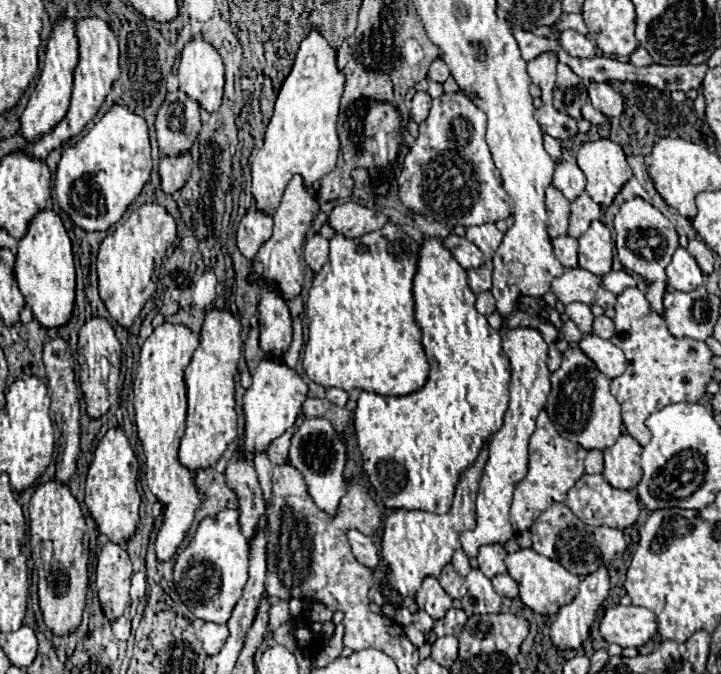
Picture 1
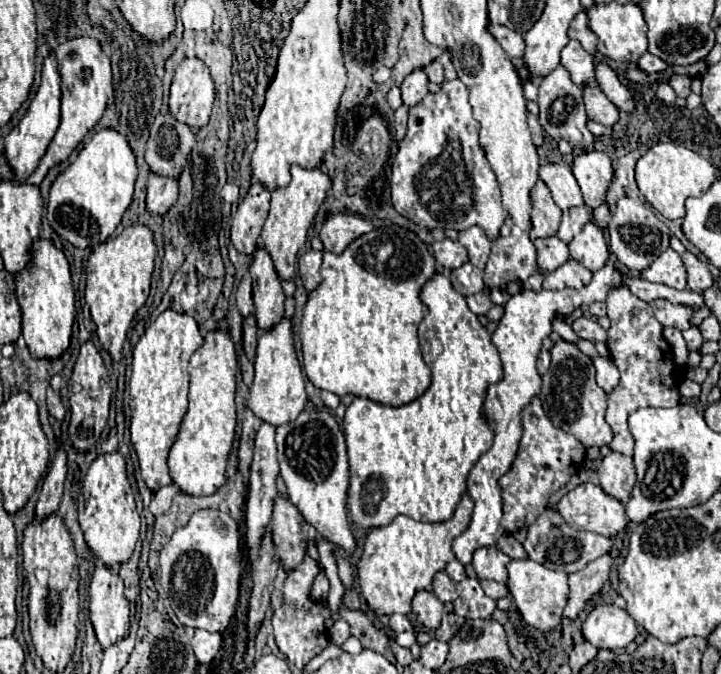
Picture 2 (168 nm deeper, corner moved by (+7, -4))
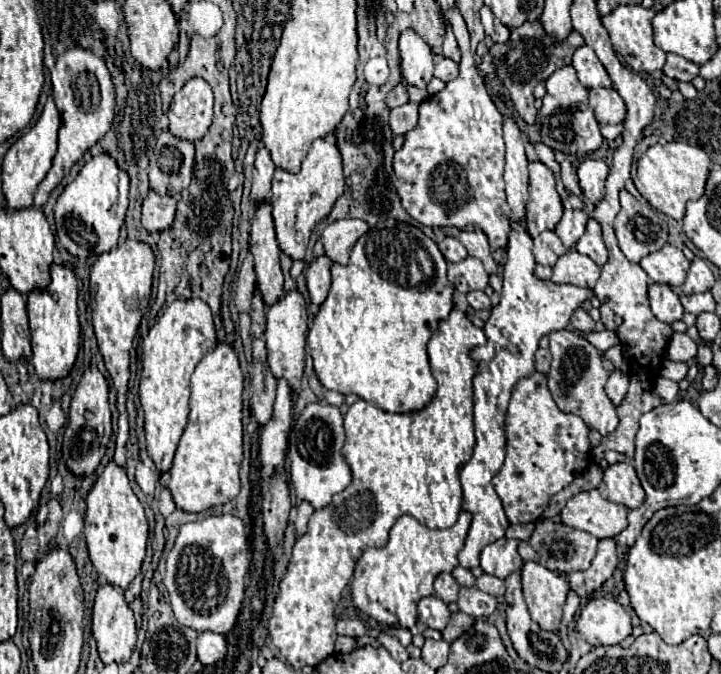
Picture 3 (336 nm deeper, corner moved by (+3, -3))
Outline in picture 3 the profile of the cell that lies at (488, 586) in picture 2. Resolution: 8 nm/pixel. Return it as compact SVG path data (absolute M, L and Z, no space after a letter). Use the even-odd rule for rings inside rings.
M483 574L481 578L477 578L477 588L485 590L487 594L493 594L493 596L505 594L505 582L495 576L489 576L489 574Z

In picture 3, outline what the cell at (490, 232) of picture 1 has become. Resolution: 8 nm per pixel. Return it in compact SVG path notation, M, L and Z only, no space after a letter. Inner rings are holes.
M463 230L461 236L459 236L459 240L461 240L463 246L467 248L469 256L479 258L479 260L483 262L483 266L485 266L485 270L487 270L489 274L495 272L497 266L495 266L495 262L493 262L493 258L491 258L491 248L489 248L487 236L485 236L481 230Z

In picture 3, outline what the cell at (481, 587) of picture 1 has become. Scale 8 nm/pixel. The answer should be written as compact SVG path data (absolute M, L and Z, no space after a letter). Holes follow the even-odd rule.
M469 586L469 588L461 588L459 590L459 610L473 616L473 618L487 618L495 612L497 608L497 598L481 592L477 586Z

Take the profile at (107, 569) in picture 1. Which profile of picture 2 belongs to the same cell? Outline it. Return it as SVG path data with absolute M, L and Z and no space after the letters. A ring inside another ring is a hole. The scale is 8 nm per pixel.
M99 565L91 577L89 585L89 615L97 635L97 641L103 649L113 643L119 643L129 635L129 601L123 595L123 581L115 569Z

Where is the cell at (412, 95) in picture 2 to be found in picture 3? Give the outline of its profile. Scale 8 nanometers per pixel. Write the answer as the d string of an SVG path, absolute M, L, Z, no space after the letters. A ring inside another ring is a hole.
M405 30L399 38L401 70L403 80L415 88L427 88L433 78L433 52L431 48L411 30Z

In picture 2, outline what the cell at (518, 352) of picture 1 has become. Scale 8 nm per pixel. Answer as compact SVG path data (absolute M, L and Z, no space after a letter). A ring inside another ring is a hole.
M605 265L603 269L599 269L593 275L593 281L587 287L581 289L561 289L561 291L539 291L533 293L529 289L521 289L517 295L513 295L505 305L503 305L503 317L499 319L499 325L495 329L495 333L491 335L491 343L497 347L499 357L501 357L501 365L503 365L503 379L489 385L487 389L487 397L483 401L483 417L491 423L493 429L493 445L487 453L481 455L481 459L473 465L473 469L469 471L467 477L467 493L475 503L475 511L471 517L471 525L467 527L467 531L463 535L459 535L453 541L453 553L455 557L467 565L471 563L471 555L475 549L487 547L487 545L495 545L497 539L505 533L501 527L501 491L499 491L499 477L505 475L511 465L513 459L517 455L517 447L523 435L523 427L521 427L521 409L531 401L531 397L535 397L541 391L541 377L535 369L537 363L537 355L541 349L541 341L545 337L551 335L551 323L553 319L567 319L575 309L579 309L581 305L589 305L595 301L605 301L605 295L609 291L609 287L627 283L627 287L643 301L651 303L655 299L667 299L671 303L677 305L687 305L693 309L703 309L705 301L701 293L683 289L677 291L673 287L667 285L657 285L657 283L649 283L637 275L627 275L623 279L621 271L617 271L613 265Z

